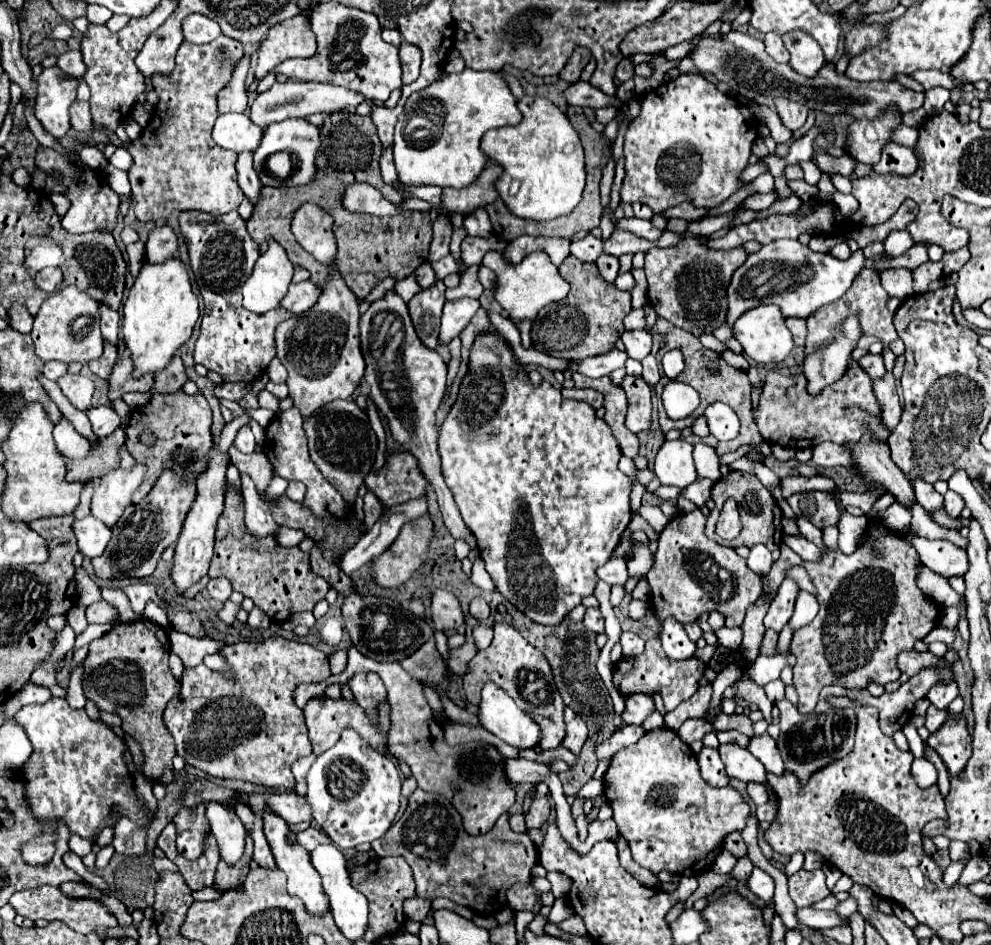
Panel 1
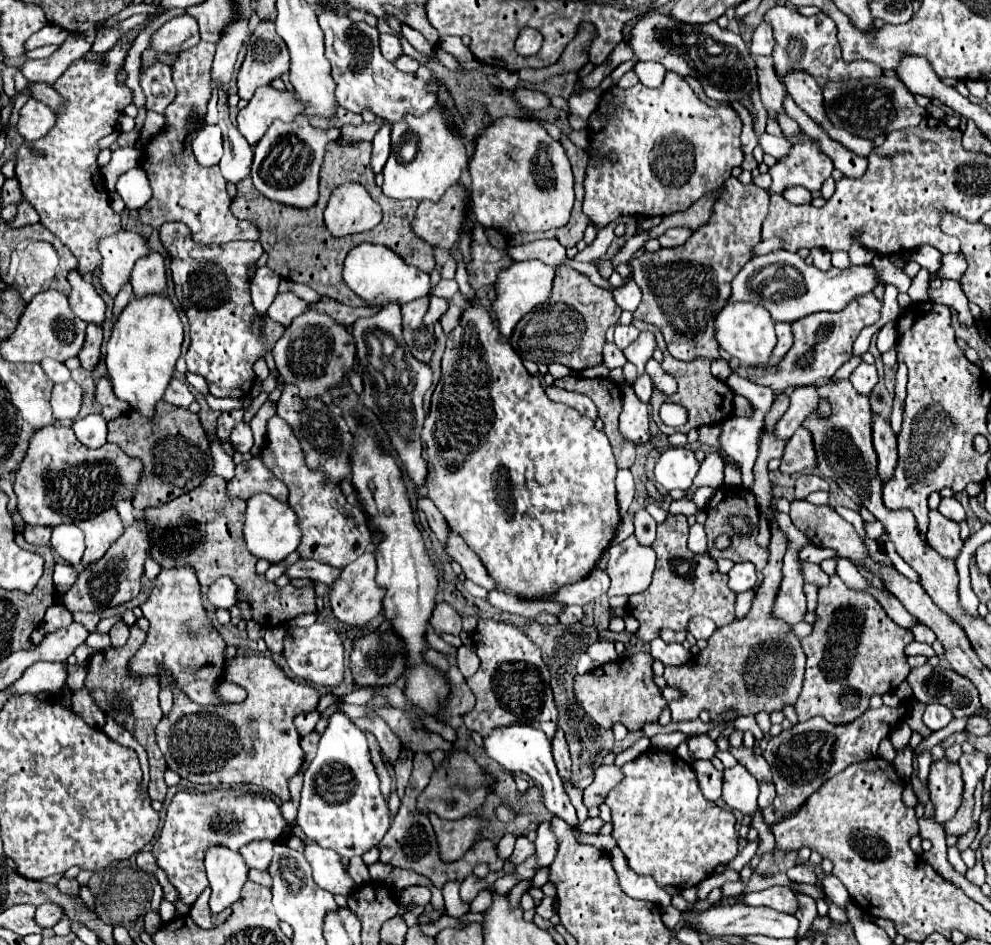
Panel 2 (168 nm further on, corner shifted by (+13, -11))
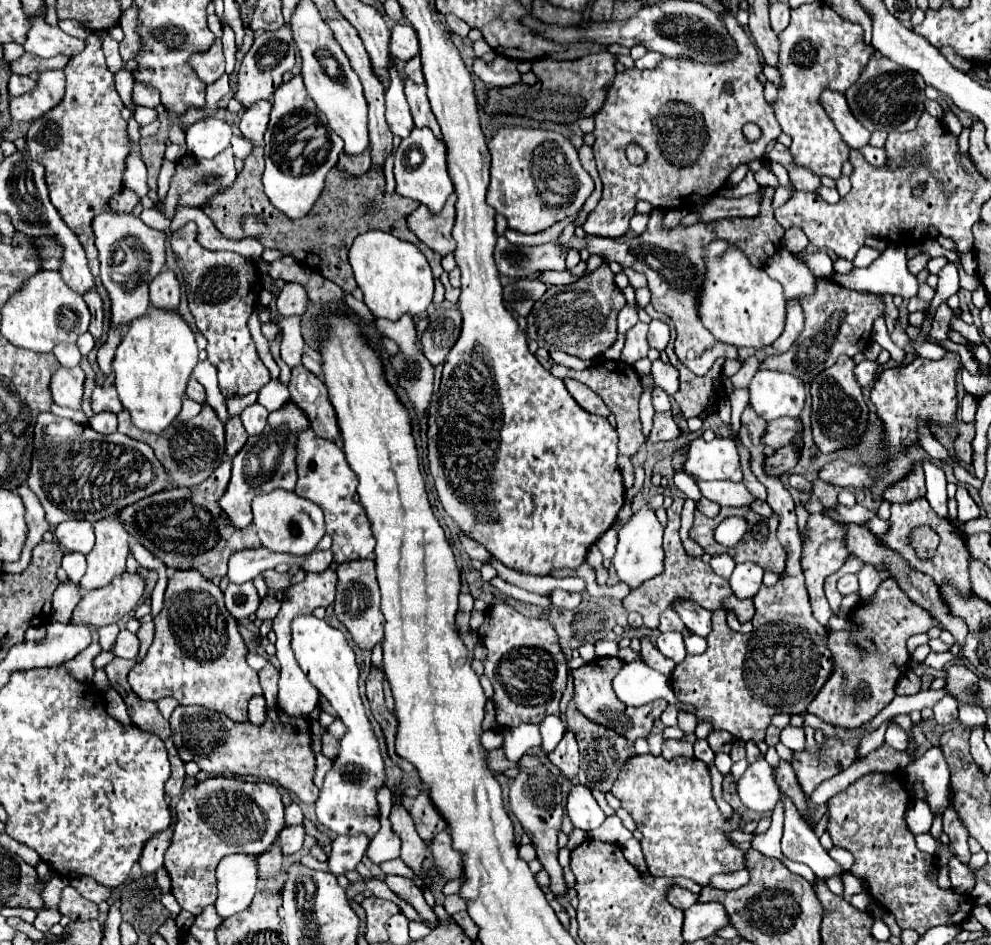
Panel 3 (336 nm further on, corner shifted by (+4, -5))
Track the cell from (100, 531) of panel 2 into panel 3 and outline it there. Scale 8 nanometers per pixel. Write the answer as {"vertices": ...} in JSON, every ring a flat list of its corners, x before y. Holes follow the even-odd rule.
{"vertices":[[104,518,96,524,96,544,90,550,88,570,80,580,84,590,96,590,108,586,114,578,126,572,128,558,128,532,116,522,116,518]]}

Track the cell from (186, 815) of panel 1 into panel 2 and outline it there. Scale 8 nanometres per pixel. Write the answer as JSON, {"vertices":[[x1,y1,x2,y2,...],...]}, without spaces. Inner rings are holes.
{"vertices":[[215,790,211,794,177,792,167,808,165,824,159,840,153,846,157,866,163,868,179,890,179,900,191,906,197,896,209,886,203,866,203,852,207,844,223,844,231,850,239,850,251,840,279,840,287,830,279,806,263,792,239,792,239,790]]}

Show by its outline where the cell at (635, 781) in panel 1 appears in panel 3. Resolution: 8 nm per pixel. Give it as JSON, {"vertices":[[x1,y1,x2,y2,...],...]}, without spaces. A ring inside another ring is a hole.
{"vertices":[[634,756,630,758,622,770,618,780,614,782,612,794,622,802,622,808,636,820,638,830,644,834,642,838,642,852,646,856,646,864,652,876,666,876,666,878,690,878,702,888,710,884,710,878,716,874,730,874,744,868,744,852,736,848,724,832,736,830,740,816,734,812,732,820,726,820,716,806,712,796,712,778,708,766,696,758,674,758,664,760,662,756]]}

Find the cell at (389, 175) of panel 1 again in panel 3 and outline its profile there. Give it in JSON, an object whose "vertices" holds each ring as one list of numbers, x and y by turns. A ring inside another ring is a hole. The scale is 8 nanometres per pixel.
{"vertices":[[396,60,394,66,390,66,390,88,386,92,386,120,392,130,392,134,404,138,412,132,414,120,410,114,410,106,404,96,404,82,400,78,400,68,402,64]]}

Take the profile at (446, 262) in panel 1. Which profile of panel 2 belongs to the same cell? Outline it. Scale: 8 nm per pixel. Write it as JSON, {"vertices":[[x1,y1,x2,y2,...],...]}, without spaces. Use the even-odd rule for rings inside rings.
{"vertices":[[359,244,347,254,343,280,349,284,349,288,353,292,357,292,361,298,371,302,371,306,389,304,389,302,407,304,415,298,427,296,431,290,427,272,423,272,415,266,403,264,403,260,397,258,389,248,383,248,377,244]]}

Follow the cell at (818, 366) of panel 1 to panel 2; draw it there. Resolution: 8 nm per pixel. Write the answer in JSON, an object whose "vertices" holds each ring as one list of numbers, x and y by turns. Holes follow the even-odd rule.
{"vertices":[[811,384,811,386,795,388,791,392,791,406,775,428,775,434,779,438,789,438,803,424,803,420,815,412,815,408,819,404,817,388,819,388,817,384]]}

